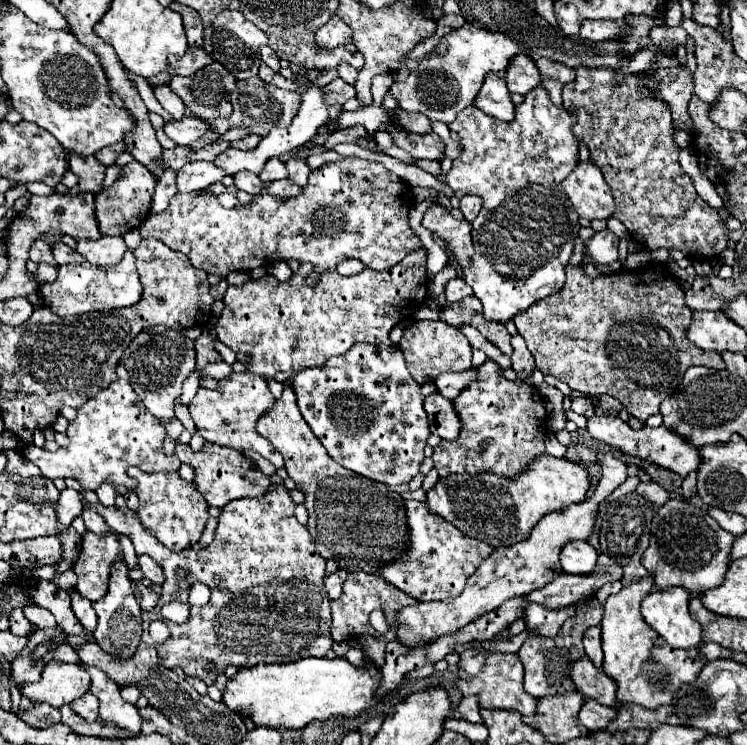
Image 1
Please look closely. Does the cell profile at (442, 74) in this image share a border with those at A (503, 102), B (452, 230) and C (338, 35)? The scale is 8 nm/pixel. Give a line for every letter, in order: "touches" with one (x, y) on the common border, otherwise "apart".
A: touches (483, 81)
B: apart
C: apart

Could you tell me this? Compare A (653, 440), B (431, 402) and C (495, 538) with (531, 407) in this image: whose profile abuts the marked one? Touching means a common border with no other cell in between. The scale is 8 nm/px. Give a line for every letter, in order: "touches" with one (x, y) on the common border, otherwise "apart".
A: apart
B: touches (460, 423)
C: touches (495, 473)

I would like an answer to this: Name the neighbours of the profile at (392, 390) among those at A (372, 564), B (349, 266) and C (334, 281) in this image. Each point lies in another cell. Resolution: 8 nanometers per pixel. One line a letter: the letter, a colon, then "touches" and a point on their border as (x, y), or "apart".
A: touches (323, 445)
B: apart
C: touches (340, 355)

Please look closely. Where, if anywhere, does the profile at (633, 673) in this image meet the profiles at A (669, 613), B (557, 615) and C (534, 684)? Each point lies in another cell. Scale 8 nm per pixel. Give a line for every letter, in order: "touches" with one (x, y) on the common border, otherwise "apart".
A: touches (658, 633)
B: apart
C: touches (602, 614)

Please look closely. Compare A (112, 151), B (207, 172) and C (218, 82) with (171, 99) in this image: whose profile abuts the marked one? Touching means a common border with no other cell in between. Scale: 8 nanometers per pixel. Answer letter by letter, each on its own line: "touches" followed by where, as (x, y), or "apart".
A: apart
B: apart
C: touches (179, 97)

